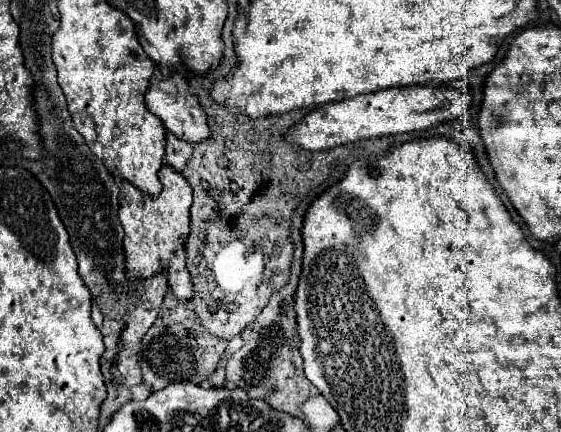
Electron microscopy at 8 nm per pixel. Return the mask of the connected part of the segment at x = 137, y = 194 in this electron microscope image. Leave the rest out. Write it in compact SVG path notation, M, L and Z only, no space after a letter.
M163 165L159 169L159 179L163 191L157 197L151 197L129 181L121 183L119 195L119 219L125 229L123 251L125 251L125 267L129 277L151 277L155 273L167 271L169 287L179 301L189 301L193 297L191 275L185 267L185 239L189 235L189 209L193 203L193 187L183 179L179 171L171 165Z

